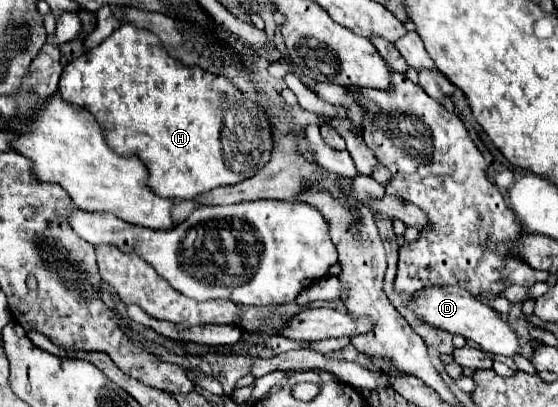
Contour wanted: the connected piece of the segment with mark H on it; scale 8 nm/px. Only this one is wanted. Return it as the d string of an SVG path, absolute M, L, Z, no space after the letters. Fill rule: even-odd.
M120 25L98 47L70 61L62 71L58 93L96 117L106 143L118 155L136 155L148 169L146 185L166 199L194 199L218 185L236 185L256 175L272 153L270 121L256 101L246 99L222 75L212 75L200 67L184 67L166 53L154 33L130 25Z

